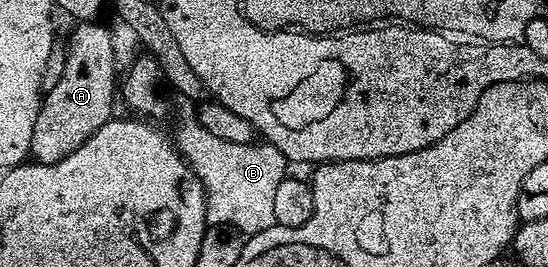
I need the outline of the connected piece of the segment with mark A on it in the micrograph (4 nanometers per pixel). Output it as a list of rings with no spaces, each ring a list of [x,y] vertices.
[[[81,22],[67,43],[63,74],[56,86],[44,93],[41,108],[35,118],[35,130],[29,147],[32,159],[39,164],[50,164],[67,158],[91,134],[107,121],[114,119],[113,95],[119,92],[117,56],[113,53],[113,36],[101,22]]]

